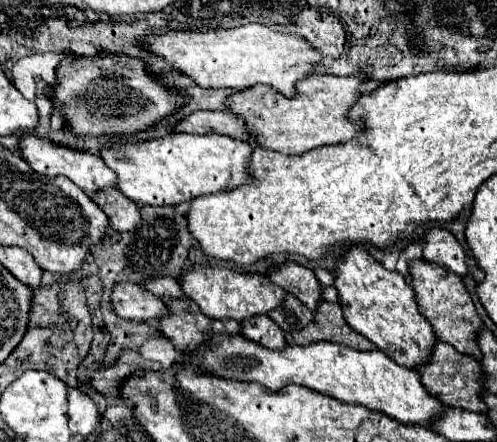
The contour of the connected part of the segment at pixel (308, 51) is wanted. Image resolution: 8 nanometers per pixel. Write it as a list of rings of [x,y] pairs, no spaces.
[[[246,24],[232,30],[188,32],[170,30],[166,34],[150,34],[136,42],[144,50],[164,58],[174,70],[190,76],[200,88],[234,88],[266,84],[276,88],[284,96],[294,96],[296,80],[306,78],[306,72],[318,64],[318,50],[306,44],[306,40],[290,34],[280,34],[262,24]]]

